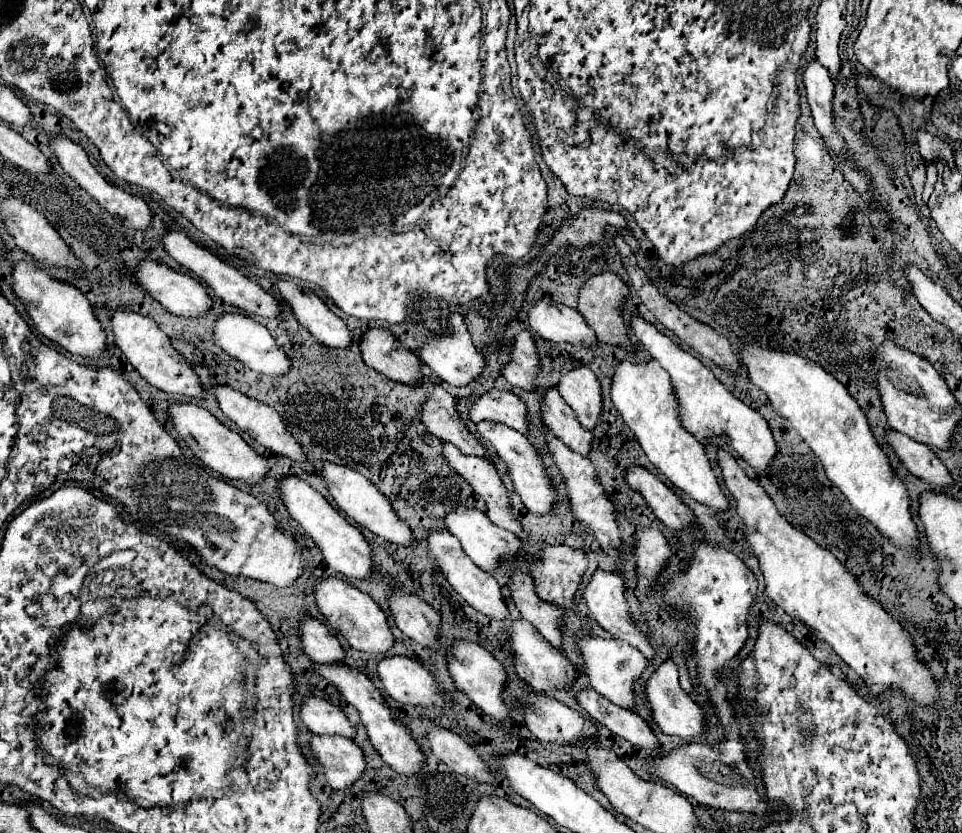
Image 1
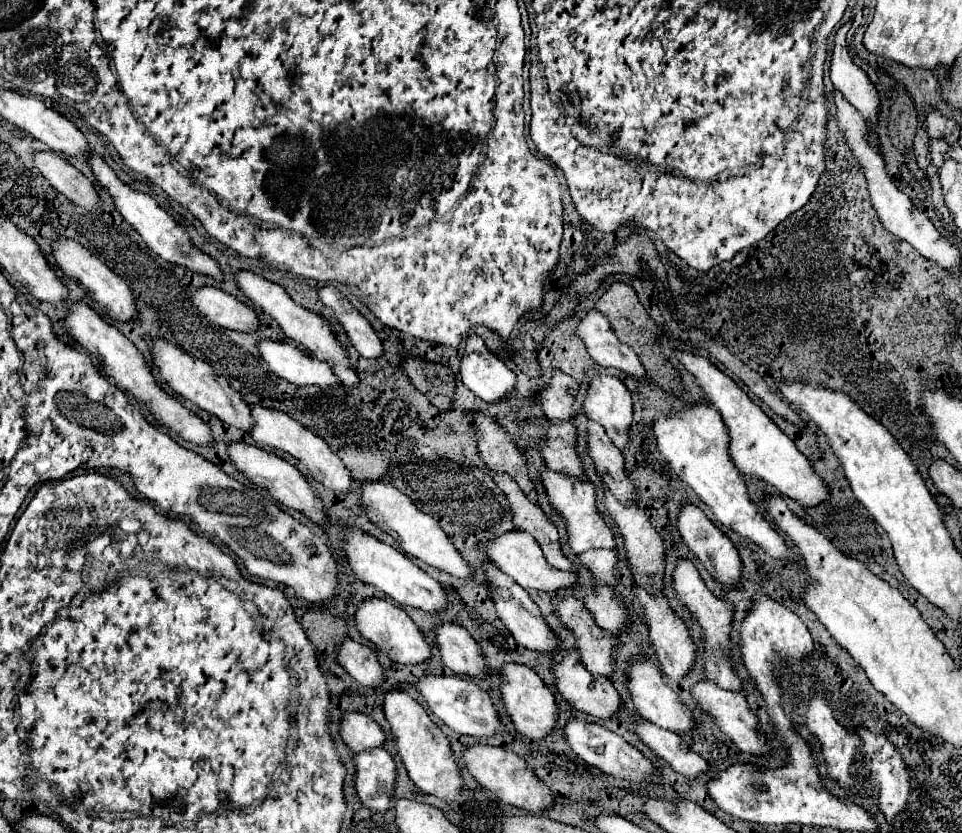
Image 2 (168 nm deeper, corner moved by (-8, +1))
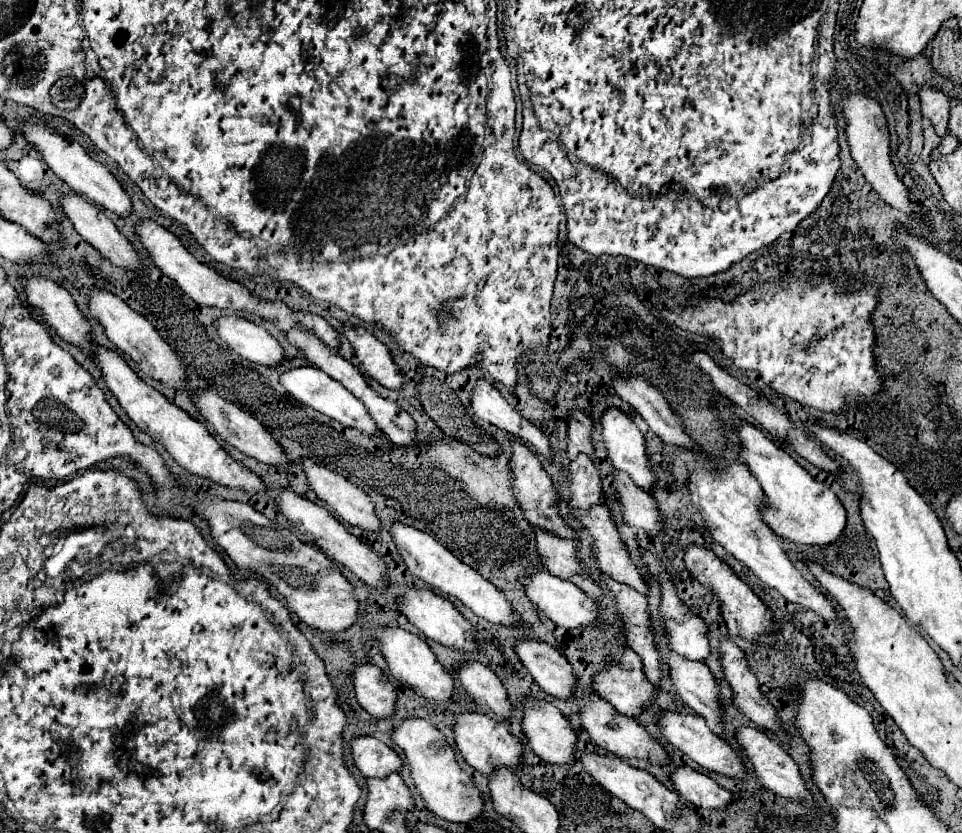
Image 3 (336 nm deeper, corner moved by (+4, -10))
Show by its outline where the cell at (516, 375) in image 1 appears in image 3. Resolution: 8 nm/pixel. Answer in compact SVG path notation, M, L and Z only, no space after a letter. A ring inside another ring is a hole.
M572 412L568 416L568 458L576 458L578 454L586 454L594 458L592 444L592 420L584 412Z

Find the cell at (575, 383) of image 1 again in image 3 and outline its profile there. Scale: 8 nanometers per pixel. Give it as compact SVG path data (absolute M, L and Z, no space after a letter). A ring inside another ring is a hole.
M608 408L602 418L602 438L608 450L608 460L612 460L612 464L620 470L626 472L632 480L636 480L636 484L640 484L640 488L644 488L646 492L652 492L656 486L656 474L652 470L652 462L648 458L646 452L646 438L644 434L638 430L638 426L618 408Z

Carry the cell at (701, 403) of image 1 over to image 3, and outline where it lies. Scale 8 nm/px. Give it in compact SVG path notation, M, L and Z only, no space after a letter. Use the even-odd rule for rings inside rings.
M734 418L738 426L738 436L742 440L742 458L746 460L750 472L758 478L770 506L764 508L762 516L772 530L798 546L828 546L836 538L840 538L846 526L846 508L838 500L838 496L812 478L788 452L776 446L770 438L766 438L758 428Z

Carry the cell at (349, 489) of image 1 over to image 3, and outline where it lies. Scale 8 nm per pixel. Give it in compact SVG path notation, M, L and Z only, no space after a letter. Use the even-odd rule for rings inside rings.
M396 522L392 526L392 536L394 536L394 544L398 546L398 552L404 556L404 562L410 566L410 572L414 572L414 576L422 578L426 584L438 588L440 592L448 594L450 598L462 600L462 604L468 606L476 616L480 616L496 626L506 626L506 628L526 626L526 622L516 614L516 610L512 608L512 604L508 602L506 594L500 588L496 588L492 582L482 578L474 568L460 562L452 552L448 552L430 534Z

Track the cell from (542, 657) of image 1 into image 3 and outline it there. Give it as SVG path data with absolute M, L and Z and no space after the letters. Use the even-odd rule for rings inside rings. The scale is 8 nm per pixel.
M592 694L590 698L590 706L586 706L586 710L580 712L582 718L582 728L590 734L590 738L600 746L606 748L608 752L620 756L620 758L638 758L638 760L646 760L658 766L666 766L670 764L668 754L664 750L664 746L652 738L644 726L640 726L636 720L622 716L616 708L612 708L612 704L608 704L606 700L600 700L596 694Z

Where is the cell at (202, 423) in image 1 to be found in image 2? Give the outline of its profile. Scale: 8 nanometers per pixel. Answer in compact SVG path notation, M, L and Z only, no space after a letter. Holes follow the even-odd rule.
M232 441L232 443L228 443L228 457L230 457L232 465L234 465L248 481L252 481L256 487L268 491L276 501L284 503L284 505L290 507L290 509L302 511L308 519L312 519L312 521L318 523L318 525L324 523L324 519L326 519L324 513L322 513L324 505L322 505L320 499L316 497L314 489L306 483L306 479L302 477L302 473L300 473L296 467L292 467L288 461L284 461L282 457L278 457L278 455L272 453L272 451L260 449L260 447L256 447L256 445L248 445L248 443L244 443L244 441Z

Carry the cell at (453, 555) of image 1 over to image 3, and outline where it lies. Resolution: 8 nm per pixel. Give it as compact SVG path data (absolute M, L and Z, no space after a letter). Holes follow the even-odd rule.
M520 640L516 644L516 654L546 694L560 700L570 700L574 696L578 678L570 662L556 648L536 640Z

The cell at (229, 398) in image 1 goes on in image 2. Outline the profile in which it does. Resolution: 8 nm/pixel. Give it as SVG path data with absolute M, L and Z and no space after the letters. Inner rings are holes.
M250 405L250 411L252 411L252 419L254 419L250 435L258 447L272 447L272 449L280 449L284 453L290 453L292 457L296 457L298 461L302 461L306 465L306 469L310 471L314 481L318 481L320 485L324 485L328 489L348 491L352 487L352 477L344 469L344 463L336 455L332 455L332 451L328 447L322 447L320 437L308 435L310 433L308 429L304 429L300 423L296 423L286 413L278 413L276 409L262 407L262 405ZM300 433L306 433L306 437L300 437Z

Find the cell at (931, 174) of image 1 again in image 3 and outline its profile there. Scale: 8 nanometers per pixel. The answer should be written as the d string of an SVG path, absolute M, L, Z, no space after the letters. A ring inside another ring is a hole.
M934 126L924 128L924 150L922 150L922 160L928 164L930 162L930 152L940 144L940 136L934 132Z

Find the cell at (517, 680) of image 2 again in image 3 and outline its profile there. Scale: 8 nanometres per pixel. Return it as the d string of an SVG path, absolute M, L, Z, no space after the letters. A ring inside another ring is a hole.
M526 698L524 700L524 722L522 722L522 730L526 732L532 750L546 762L550 764L566 764L566 766L574 766L576 762L576 742L578 742L578 734L574 730L574 726L564 718L564 714L550 702L538 702L534 698Z

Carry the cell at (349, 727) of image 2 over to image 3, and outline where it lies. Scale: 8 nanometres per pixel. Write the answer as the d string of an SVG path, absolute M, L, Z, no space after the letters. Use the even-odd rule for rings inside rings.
M360 736L352 742L352 756L358 770L368 778L386 778L392 772L400 772L404 762L402 758L388 748L384 742L372 736Z

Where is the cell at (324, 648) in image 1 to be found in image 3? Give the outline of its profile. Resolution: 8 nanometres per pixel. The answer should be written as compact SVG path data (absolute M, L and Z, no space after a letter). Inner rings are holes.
M372 664L358 666L354 672L354 690L358 704L374 718L394 718L396 712L396 688L388 676Z

